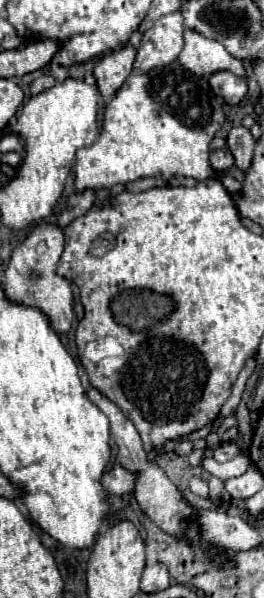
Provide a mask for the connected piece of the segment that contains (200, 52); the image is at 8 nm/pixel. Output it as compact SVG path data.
M186 29L184 49L178 57L180 65L194 75L212 75L216 71L230 71L238 77L246 77L242 61L232 57L218 41L206 39L204 35Z

